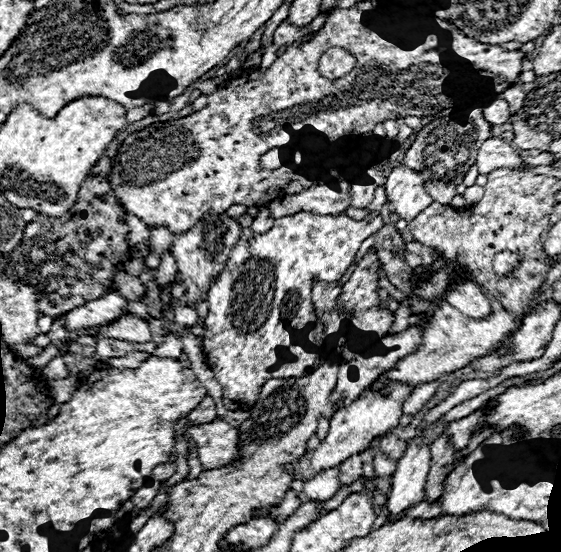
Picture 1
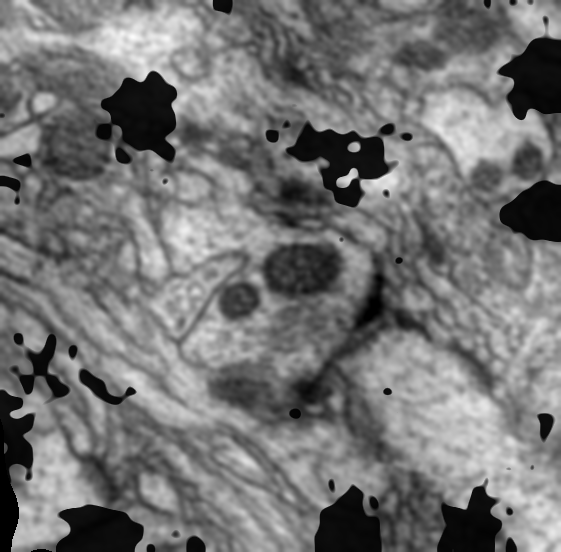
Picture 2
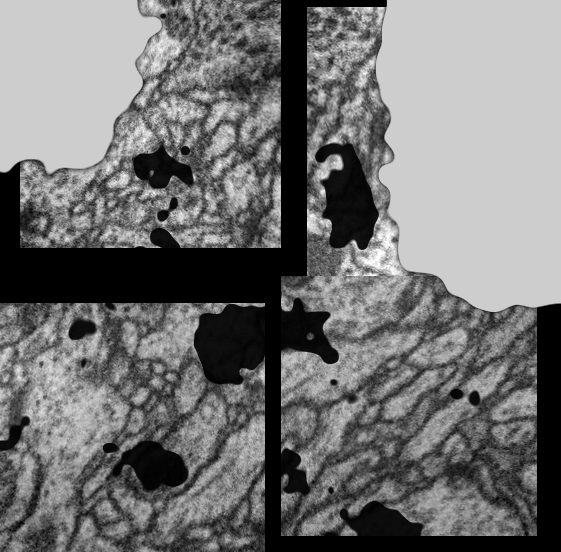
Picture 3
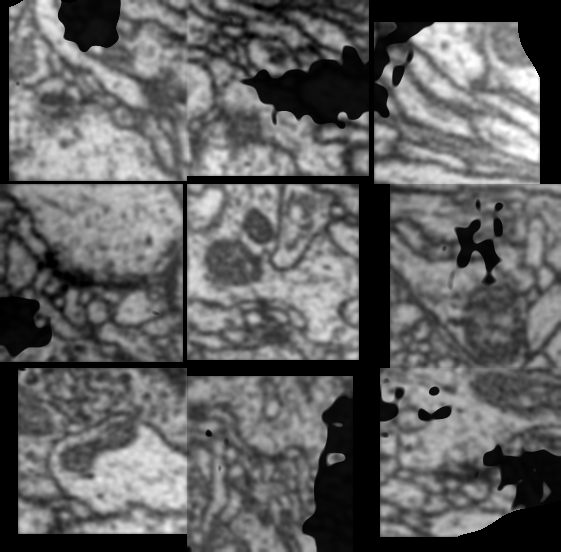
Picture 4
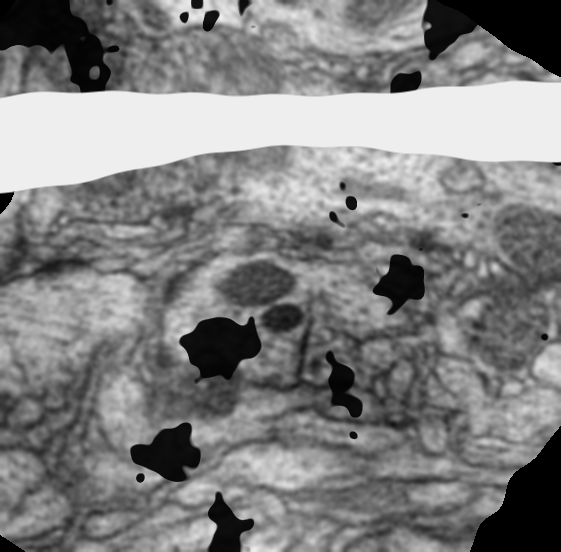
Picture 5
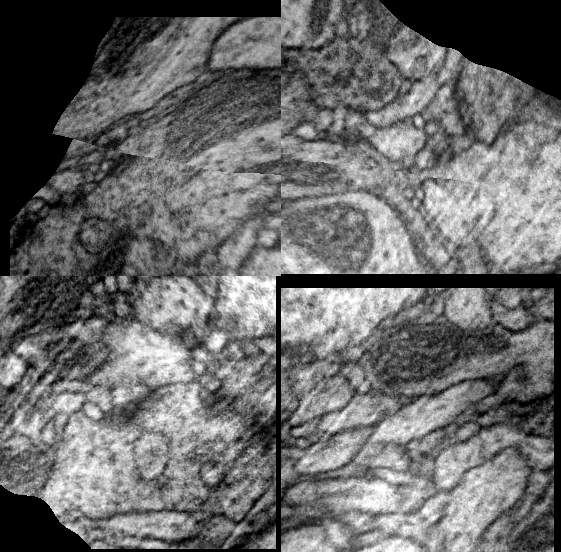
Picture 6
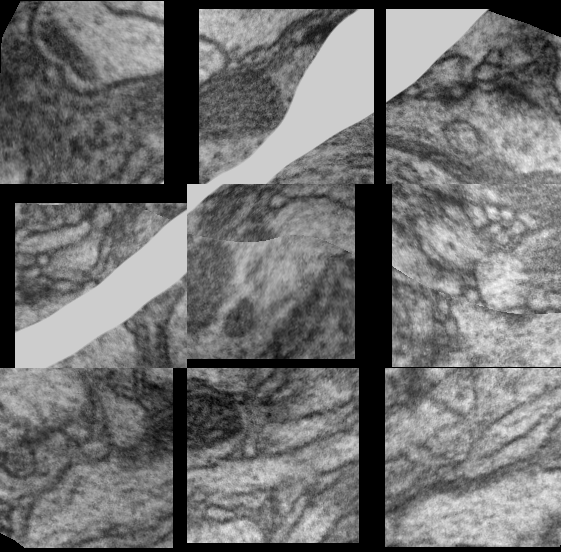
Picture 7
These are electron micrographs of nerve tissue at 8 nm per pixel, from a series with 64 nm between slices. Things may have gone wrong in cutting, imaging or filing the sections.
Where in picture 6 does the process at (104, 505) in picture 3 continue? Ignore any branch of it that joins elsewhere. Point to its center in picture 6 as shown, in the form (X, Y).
(10, 370)

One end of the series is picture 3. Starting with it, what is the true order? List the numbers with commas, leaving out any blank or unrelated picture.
3, 4, 2, 5, 1, 7, 6

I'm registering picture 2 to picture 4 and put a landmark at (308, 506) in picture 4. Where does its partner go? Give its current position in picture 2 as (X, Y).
(264, 21)

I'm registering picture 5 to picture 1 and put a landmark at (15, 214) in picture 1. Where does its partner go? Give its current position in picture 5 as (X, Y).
(108, 9)

